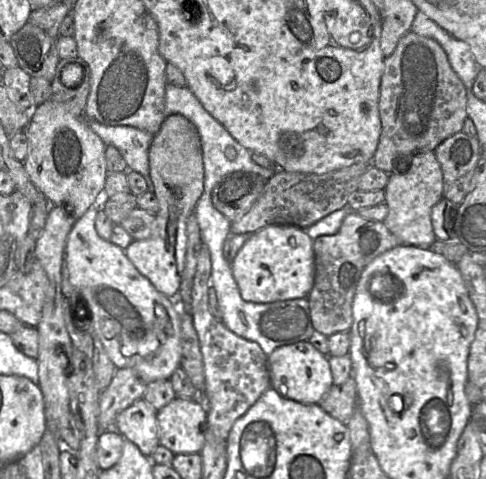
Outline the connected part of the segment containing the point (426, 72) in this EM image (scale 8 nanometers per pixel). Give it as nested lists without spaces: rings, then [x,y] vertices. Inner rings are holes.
[[[409,31],[399,40],[395,51],[385,58],[379,114],[382,129],[372,165],[388,174],[408,171],[411,156],[434,151],[446,138],[462,131],[468,117],[466,87],[436,40]]]

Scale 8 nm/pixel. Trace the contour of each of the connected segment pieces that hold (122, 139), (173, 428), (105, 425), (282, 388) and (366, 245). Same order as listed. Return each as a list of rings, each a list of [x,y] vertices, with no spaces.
[[[92,119],[83,120],[106,146],[112,145],[119,150],[127,163],[128,171],[138,172],[144,177],[147,191],[154,191],[149,168],[149,147],[154,135],[132,126],[110,126]]]
[[[175,397],[156,414],[159,445],[175,455],[200,453],[206,433],[206,405],[203,401]]]
[[[117,368],[110,384],[99,397],[98,425],[101,431],[112,429],[117,415],[143,398],[147,384],[132,368]]]
[[[307,340],[276,348],[268,356],[267,363],[271,387],[287,399],[303,404],[318,404],[333,385],[328,356],[320,353]]]
[[[351,211],[344,218],[336,234],[322,235],[313,240],[315,279],[314,285],[307,296],[313,328],[327,337],[337,332],[349,332],[353,322],[352,302],[364,268],[377,256],[399,246],[401,242],[388,230],[384,222],[363,218],[357,211]]]

